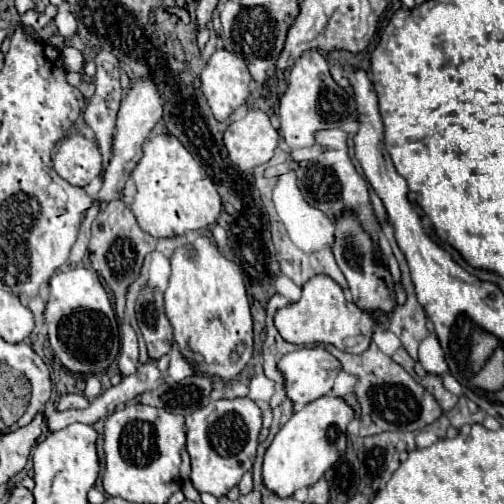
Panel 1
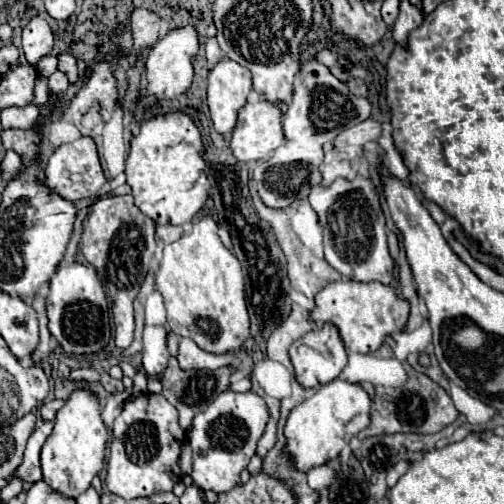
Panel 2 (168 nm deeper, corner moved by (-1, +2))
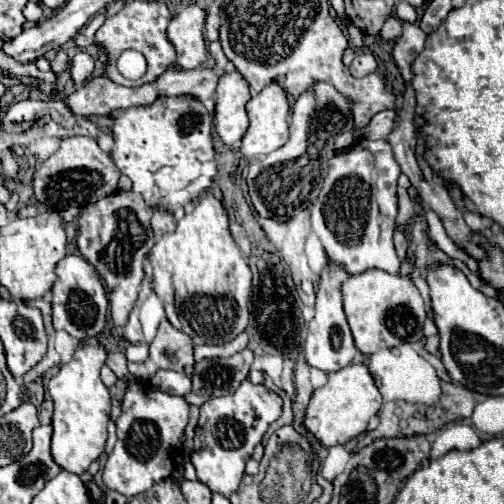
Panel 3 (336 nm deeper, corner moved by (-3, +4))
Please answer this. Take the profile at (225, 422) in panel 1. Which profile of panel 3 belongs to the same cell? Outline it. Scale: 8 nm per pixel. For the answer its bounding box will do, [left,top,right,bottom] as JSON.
[191,380,283,498]

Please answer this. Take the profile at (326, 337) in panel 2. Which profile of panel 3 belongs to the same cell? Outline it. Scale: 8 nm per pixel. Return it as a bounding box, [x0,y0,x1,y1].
[303,262,357,374]

